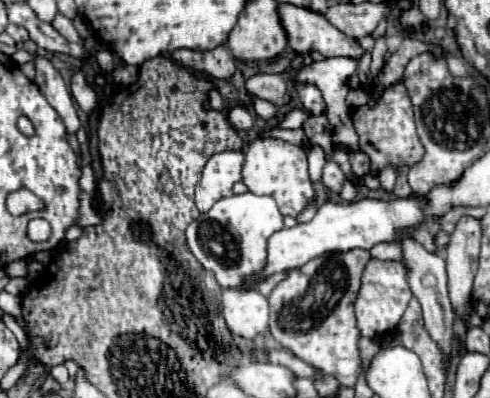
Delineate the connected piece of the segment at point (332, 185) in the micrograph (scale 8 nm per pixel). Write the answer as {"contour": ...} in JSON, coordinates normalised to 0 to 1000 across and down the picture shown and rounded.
{"contour":[[[671,402],[671,407],[663,407],[663,422],[659,422],[659,462],[676,477],[676,482],[692,482],[696,477],[696,457],[704,452],[704,437],[700,437],[700,427],[692,422],[692,412],[688,407],[680,407],[680,402]]]}

